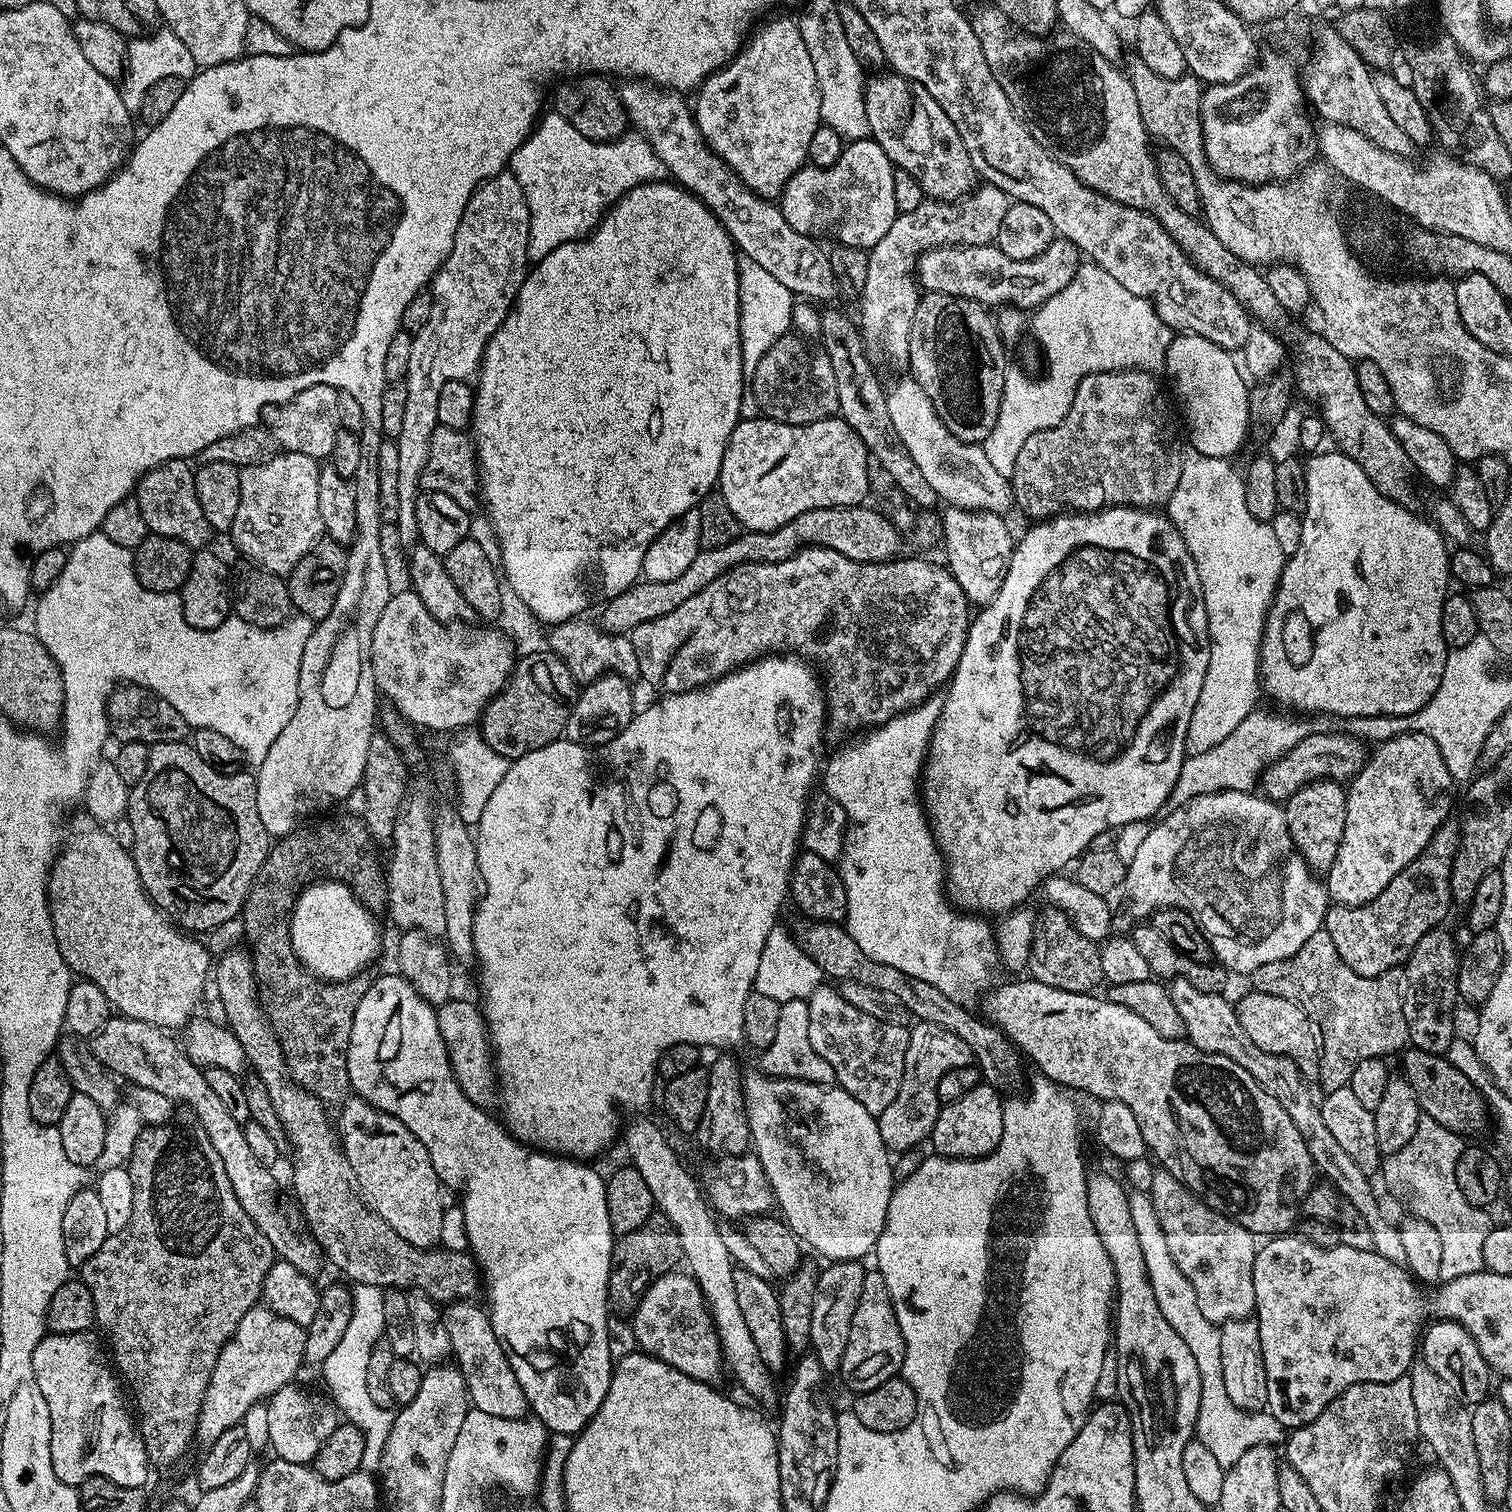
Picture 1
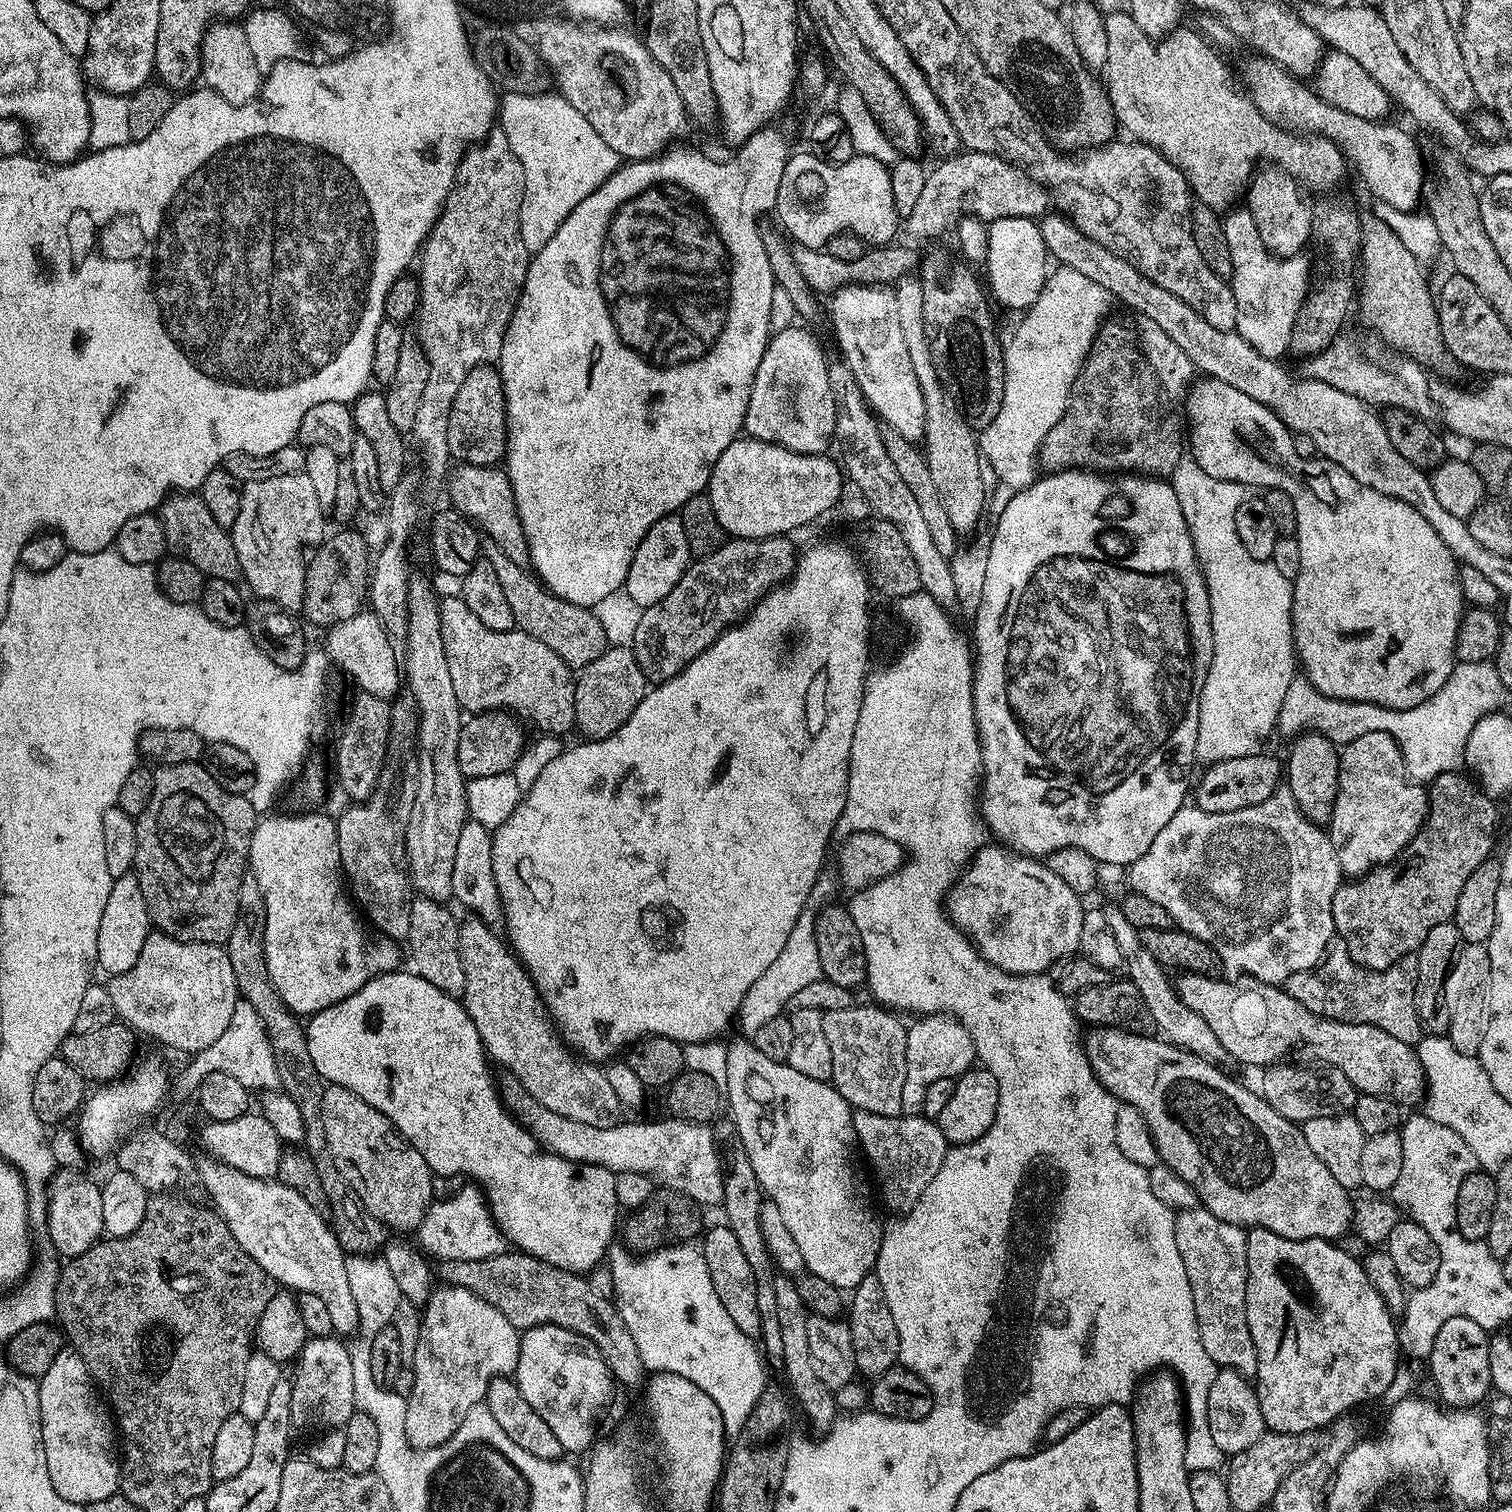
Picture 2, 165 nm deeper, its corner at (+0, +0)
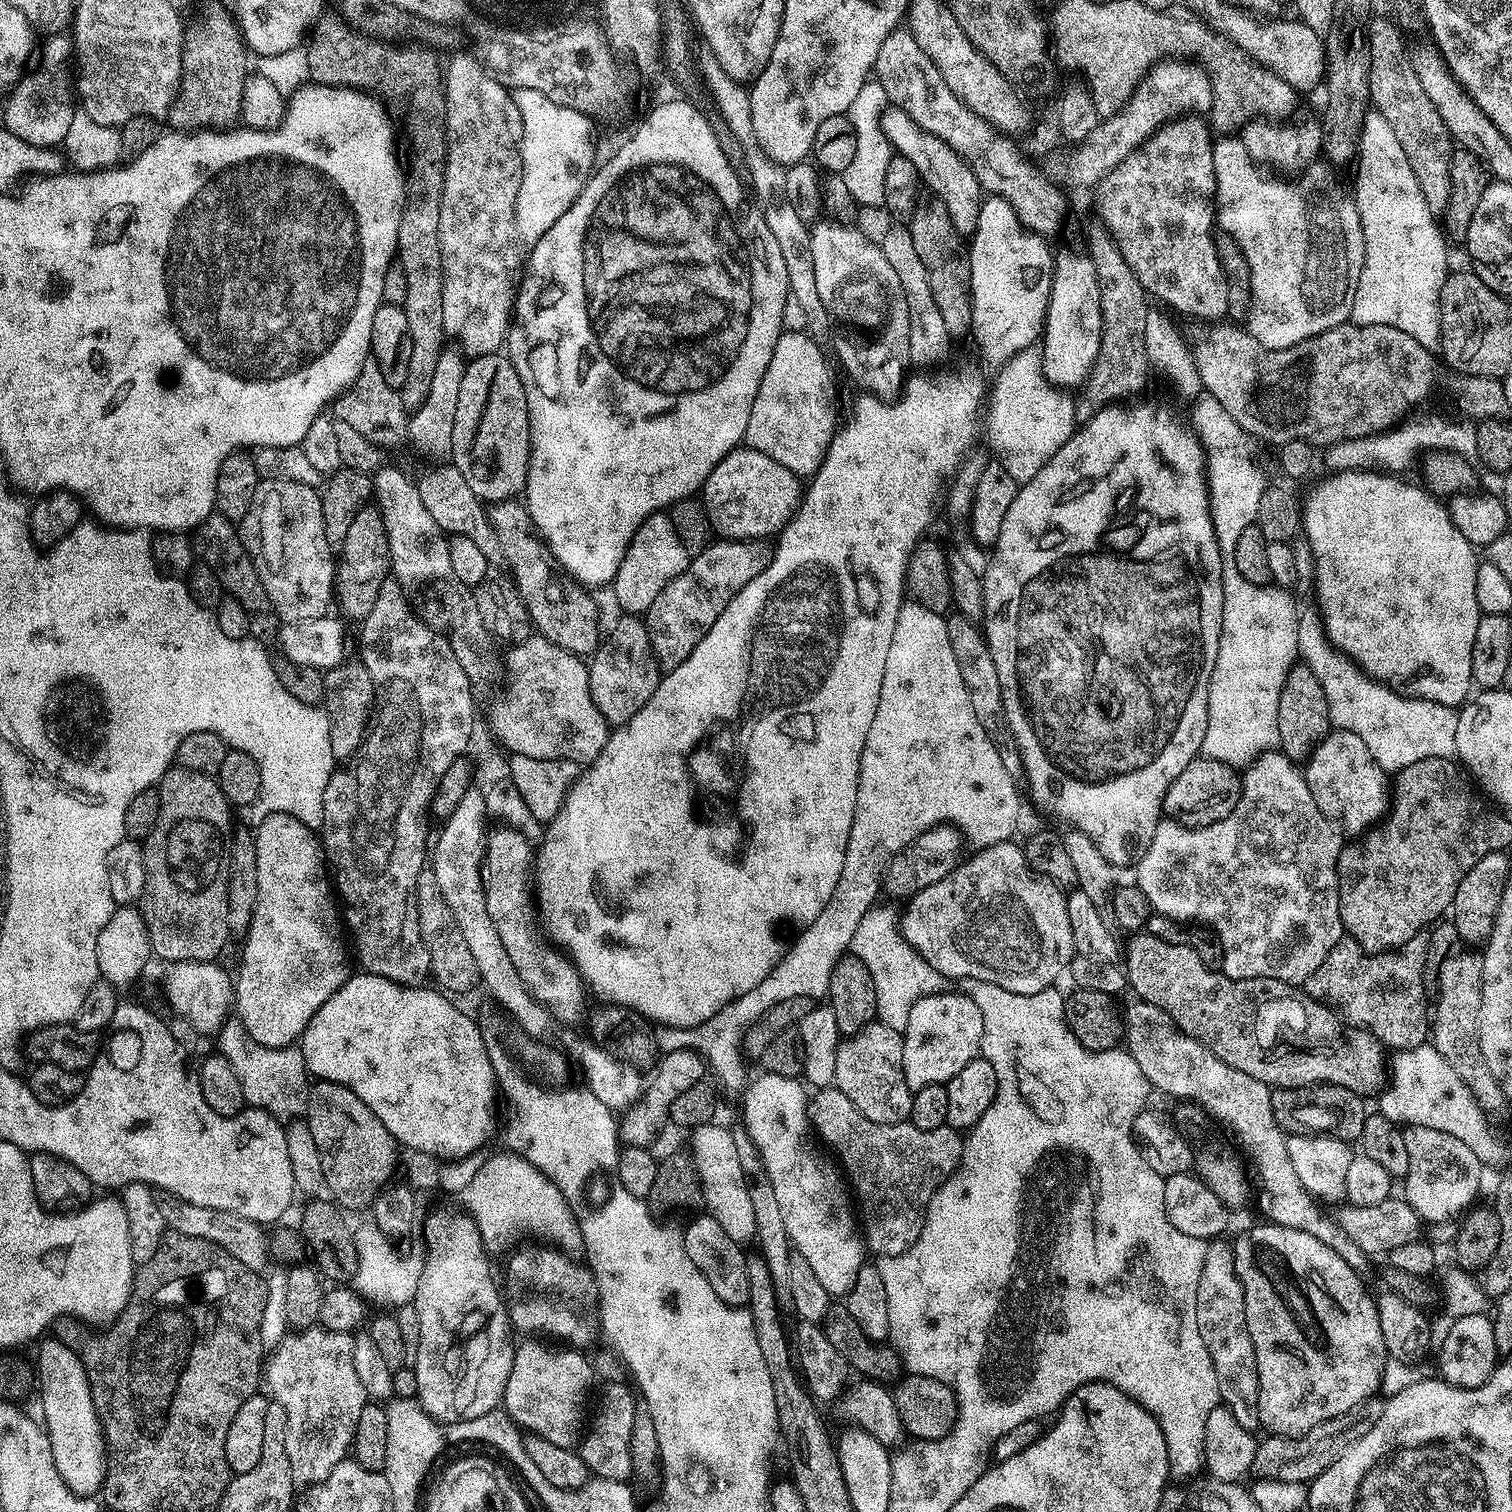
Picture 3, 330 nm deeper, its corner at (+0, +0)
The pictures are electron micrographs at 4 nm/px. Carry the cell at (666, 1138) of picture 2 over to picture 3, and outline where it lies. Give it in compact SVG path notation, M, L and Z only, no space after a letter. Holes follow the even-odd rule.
M720 1122L703 1124L691 1129L692 1148L690 1157L692 1165L700 1179L700 1189L704 1195L703 1207L707 1215L712 1216L737 1242L751 1241L756 1234L754 1210L750 1206L750 1190L742 1174L742 1165L738 1163L738 1149L734 1146L732 1128L723 1128Z

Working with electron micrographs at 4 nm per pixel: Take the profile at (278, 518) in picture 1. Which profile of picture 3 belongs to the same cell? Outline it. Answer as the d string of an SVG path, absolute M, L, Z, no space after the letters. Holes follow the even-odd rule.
M261 479L256 487L254 502L244 520L239 521L238 531L244 550L252 559L254 570L266 590L271 611L281 616L284 624L306 622L310 618L322 618L329 615L334 604L334 581L336 565L334 548L326 542L326 526L322 522L321 493L315 488L298 482Z

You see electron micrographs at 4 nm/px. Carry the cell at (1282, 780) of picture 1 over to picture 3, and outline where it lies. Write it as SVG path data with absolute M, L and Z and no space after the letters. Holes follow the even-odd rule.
M1207 758L1192 760L1190 766L1186 766L1186 770L1182 770L1182 774L1178 774L1178 778L1174 778L1170 790L1166 790L1163 815L1177 820L1179 824L1184 824L1188 828L1201 828L1203 824L1213 824L1226 818L1234 810L1242 791L1242 780L1239 775L1236 777L1236 772L1237 769L1233 765L1223 764L1217 760Z

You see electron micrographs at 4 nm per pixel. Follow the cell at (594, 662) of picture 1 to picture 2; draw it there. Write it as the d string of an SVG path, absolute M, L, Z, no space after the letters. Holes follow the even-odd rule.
M500 546L488 548L482 554L494 568L501 589L505 591L506 602L513 611L516 628L537 639L538 642L545 643L554 654L558 654L566 662L569 668L573 670L584 668L609 647L604 628L591 609L568 603L553 595L544 588L535 575L507 558Z

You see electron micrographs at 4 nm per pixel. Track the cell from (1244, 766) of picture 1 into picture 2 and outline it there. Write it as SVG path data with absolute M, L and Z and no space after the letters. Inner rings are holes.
M1483 660L1482 662L1463 661L1452 669L1450 678L1426 702L1413 708L1394 711L1393 708L1383 708L1377 704L1354 702L1353 700L1339 700L1322 694L1308 680L1307 676L1297 674L1290 682L1290 690L1286 690L1286 699L1282 702L1282 710L1278 714L1276 727L1279 735L1295 738L1305 732L1320 732L1324 737L1337 746L1354 742L1354 738L1362 738L1362 734L1385 732L1396 740L1400 752L1404 756L1404 766L1407 775L1416 782L1431 782L1443 772L1455 772L1464 764L1464 747L1474 730L1474 726L1489 712L1495 712L1501 707L1504 700L1506 681L1496 669L1495 663Z

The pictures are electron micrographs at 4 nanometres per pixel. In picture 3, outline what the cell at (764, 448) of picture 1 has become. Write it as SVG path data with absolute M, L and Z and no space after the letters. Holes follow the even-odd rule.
M741 446L722 458L702 489L708 520L721 537L730 540L762 540L784 531L802 499L802 480L766 454Z

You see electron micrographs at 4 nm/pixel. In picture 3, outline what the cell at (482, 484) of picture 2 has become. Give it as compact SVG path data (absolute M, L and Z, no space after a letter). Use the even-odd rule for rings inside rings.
M513 498L493 503L487 513L504 550L503 563L508 564L507 571L524 599L535 631L568 652L595 652L602 643L602 631L593 593L562 571L548 545L534 531L527 507Z

